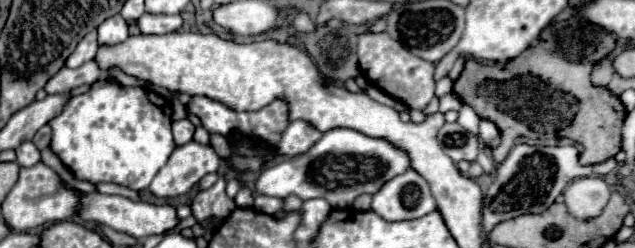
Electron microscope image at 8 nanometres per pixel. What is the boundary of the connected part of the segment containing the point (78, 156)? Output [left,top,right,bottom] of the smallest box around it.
[50,81,176,191]

